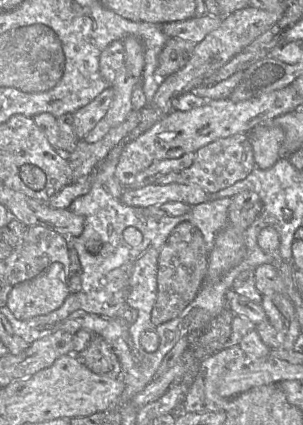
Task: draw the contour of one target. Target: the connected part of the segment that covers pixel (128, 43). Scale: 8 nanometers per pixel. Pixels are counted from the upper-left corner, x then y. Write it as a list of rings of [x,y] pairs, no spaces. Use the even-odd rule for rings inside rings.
[[[133,36],[117,40],[109,44],[99,58],[99,70],[102,78],[114,92],[114,98],[105,117],[84,138],[86,143],[96,143],[112,128],[120,125],[133,111],[132,94],[134,88],[141,83],[145,66],[144,48],[139,39]]]

